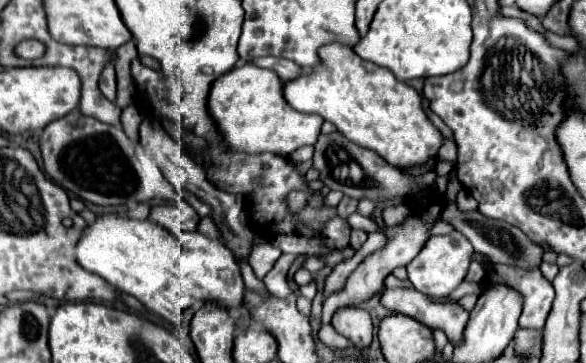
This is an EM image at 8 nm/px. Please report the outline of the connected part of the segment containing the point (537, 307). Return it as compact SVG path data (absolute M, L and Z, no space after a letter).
M474 254L474 260L486 264L486 270L488 270L486 286L508 284L510 288L516 288L518 292L524 294L524 310L520 316L520 328L542 330L555 298L554 288L551 282L542 276L542 272L490 264L488 260L484 260L484 256L476 256L476 254Z

